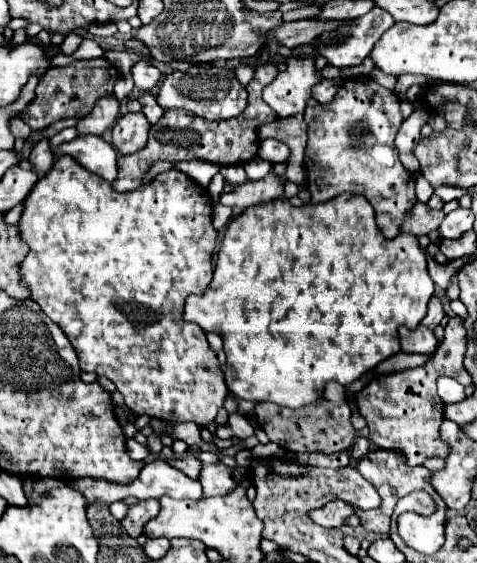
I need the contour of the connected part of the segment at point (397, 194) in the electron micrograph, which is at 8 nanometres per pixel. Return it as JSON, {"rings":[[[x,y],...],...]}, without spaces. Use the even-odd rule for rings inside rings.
{"rings":[[[360,76],[354,80],[346,80],[332,102],[328,104],[316,104],[314,108],[304,110],[304,120],[308,124],[308,146],[304,154],[304,164],[308,172],[306,186],[312,194],[312,202],[320,204],[326,200],[332,200],[338,194],[354,192],[368,198],[376,212],[378,228],[386,238],[394,238],[400,234],[400,228],[404,220],[412,214],[414,204],[418,202],[416,190],[414,190],[414,176],[402,166],[398,160],[398,152],[394,148],[396,132],[402,124],[402,112],[400,112],[400,98],[396,92],[390,92],[382,88],[378,82],[374,82],[370,76]]]}

